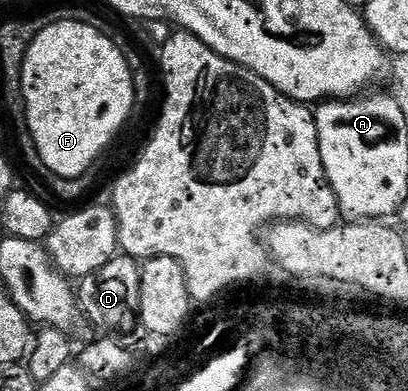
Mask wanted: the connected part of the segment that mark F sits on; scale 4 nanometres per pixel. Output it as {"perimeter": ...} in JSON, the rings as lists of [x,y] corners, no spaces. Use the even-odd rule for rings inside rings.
{"perimeter":[[[76,17],[49,22],[48,27],[34,37],[22,65],[20,93],[24,96],[26,117],[42,161],[46,161],[46,169],[63,179],[87,176],[92,162],[111,145],[112,138],[131,117],[132,107],[137,106],[132,74],[117,40],[103,35],[96,25],[81,23]]]}

